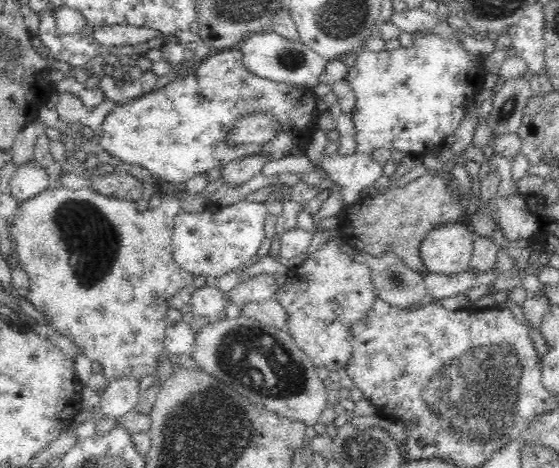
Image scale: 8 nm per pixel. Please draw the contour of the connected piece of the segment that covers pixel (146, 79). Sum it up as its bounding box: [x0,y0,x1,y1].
[99,69,158,103]

